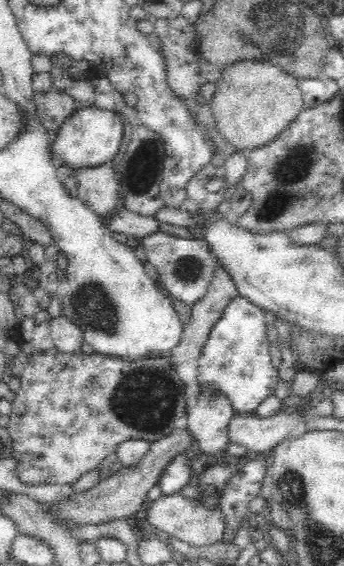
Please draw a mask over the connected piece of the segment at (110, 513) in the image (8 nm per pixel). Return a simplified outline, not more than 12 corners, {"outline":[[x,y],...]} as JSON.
{"outline":[[188,429],[154,441],[137,465],[41,510],[57,524],[99,525],[139,510]]}

